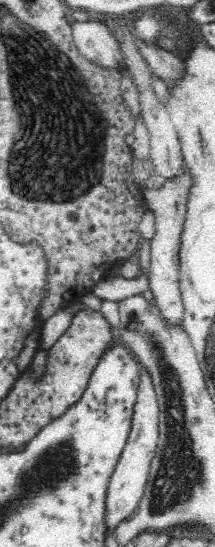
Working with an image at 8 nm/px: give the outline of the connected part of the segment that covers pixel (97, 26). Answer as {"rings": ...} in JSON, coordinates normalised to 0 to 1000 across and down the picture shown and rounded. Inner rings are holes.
{"rings":[[[372,29],[326,59],[372,101],[391,101],[409,112],[484,126],[540,126],[581,133],[563,97],[540,69],[507,53],[502,38],[451,31],[381,35]]]}

